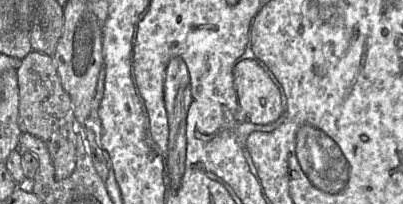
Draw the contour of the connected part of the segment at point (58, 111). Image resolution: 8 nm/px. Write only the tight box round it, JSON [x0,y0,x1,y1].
[17,51,75,179]

